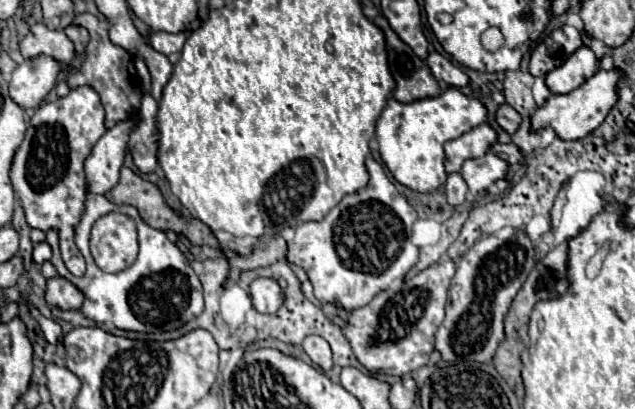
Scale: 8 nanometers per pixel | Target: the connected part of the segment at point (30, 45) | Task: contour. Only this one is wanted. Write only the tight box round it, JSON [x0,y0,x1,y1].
[19,24,75,72]

